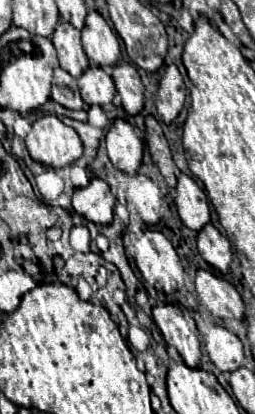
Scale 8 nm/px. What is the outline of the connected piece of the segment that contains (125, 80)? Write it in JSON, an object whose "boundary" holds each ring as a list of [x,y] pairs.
{"boundary":[[[129,63],[115,65],[111,71],[111,79],[115,81],[117,93],[121,95],[123,107],[129,115],[135,115],[143,107],[143,85],[137,75],[137,69]]]}

